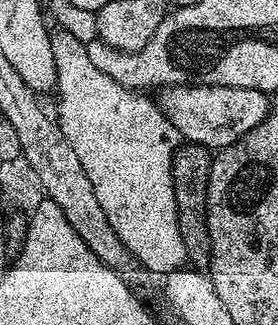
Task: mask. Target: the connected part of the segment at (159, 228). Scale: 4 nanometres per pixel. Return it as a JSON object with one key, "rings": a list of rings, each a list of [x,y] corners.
{"rings":[[[64,27],[53,32],[51,48],[58,76],[55,92],[57,97],[60,95],[58,113],[56,112],[57,123],[62,133],[66,134],[66,141],[73,146],[90,185],[94,185],[94,193],[98,193],[98,201],[106,212],[106,217],[110,217],[110,225],[114,225],[114,233],[122,237],[122,245],[126,245],[126,249],[134,253],[136,260],[147,271],[167,277],[172,272],[181,270],[189,262],[189,258],[186,245],[182,241],[182,233],[178,229],[172,184],[172,154],[182,143],[178,129],[174,129],[172,122],[153,100],[151,103],[144,96],[147,94],[122,86],[120,82],[95,68],[91,64],[87,44]]]}

